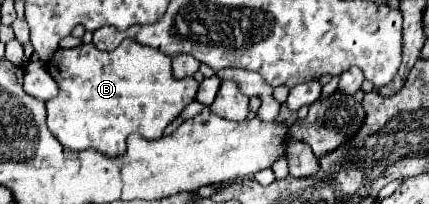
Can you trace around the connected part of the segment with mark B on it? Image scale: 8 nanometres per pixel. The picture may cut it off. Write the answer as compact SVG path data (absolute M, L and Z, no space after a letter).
M131 40L111 52L99 52L93 44L57 50L45 66L59 86L59 94L45 100L53 136L69 150L95 148L107 156L123 154L125 138L133 132L149 140L161 138L163 130L195 100L199 88L195 78L173 78L167 54Z

